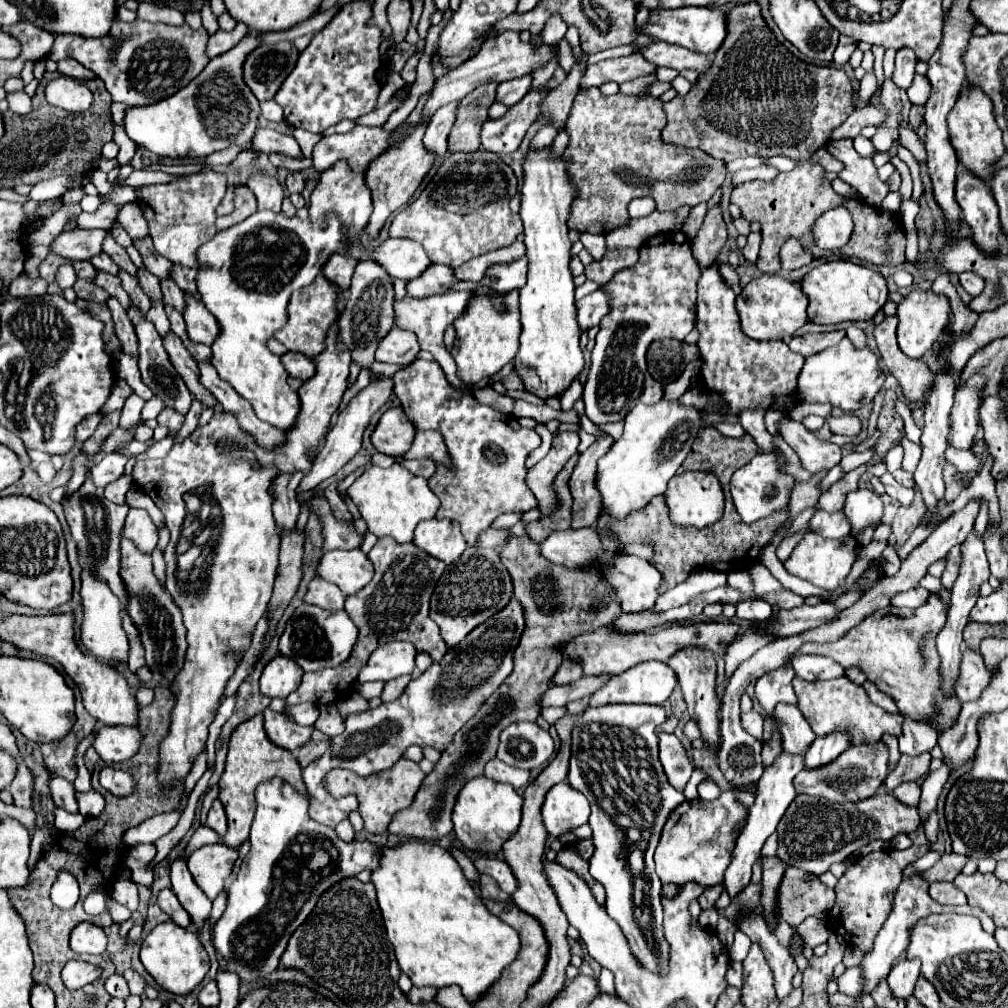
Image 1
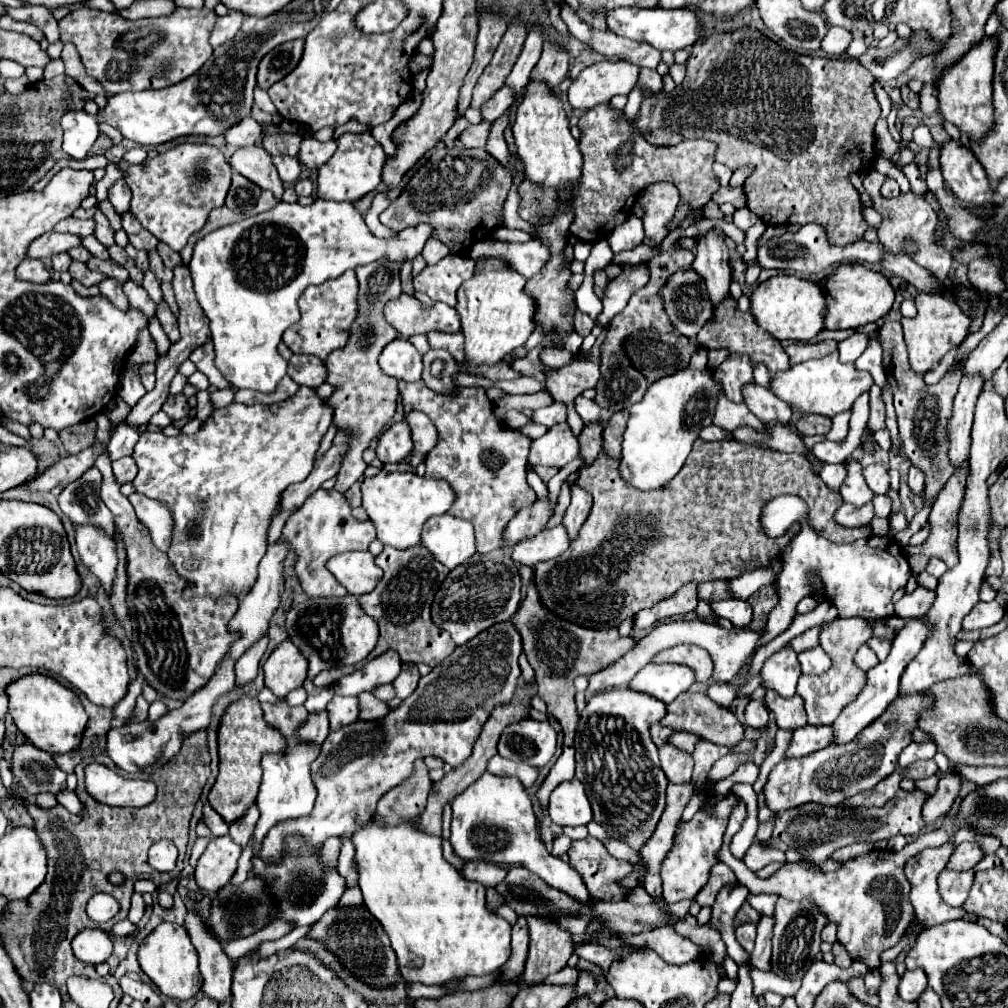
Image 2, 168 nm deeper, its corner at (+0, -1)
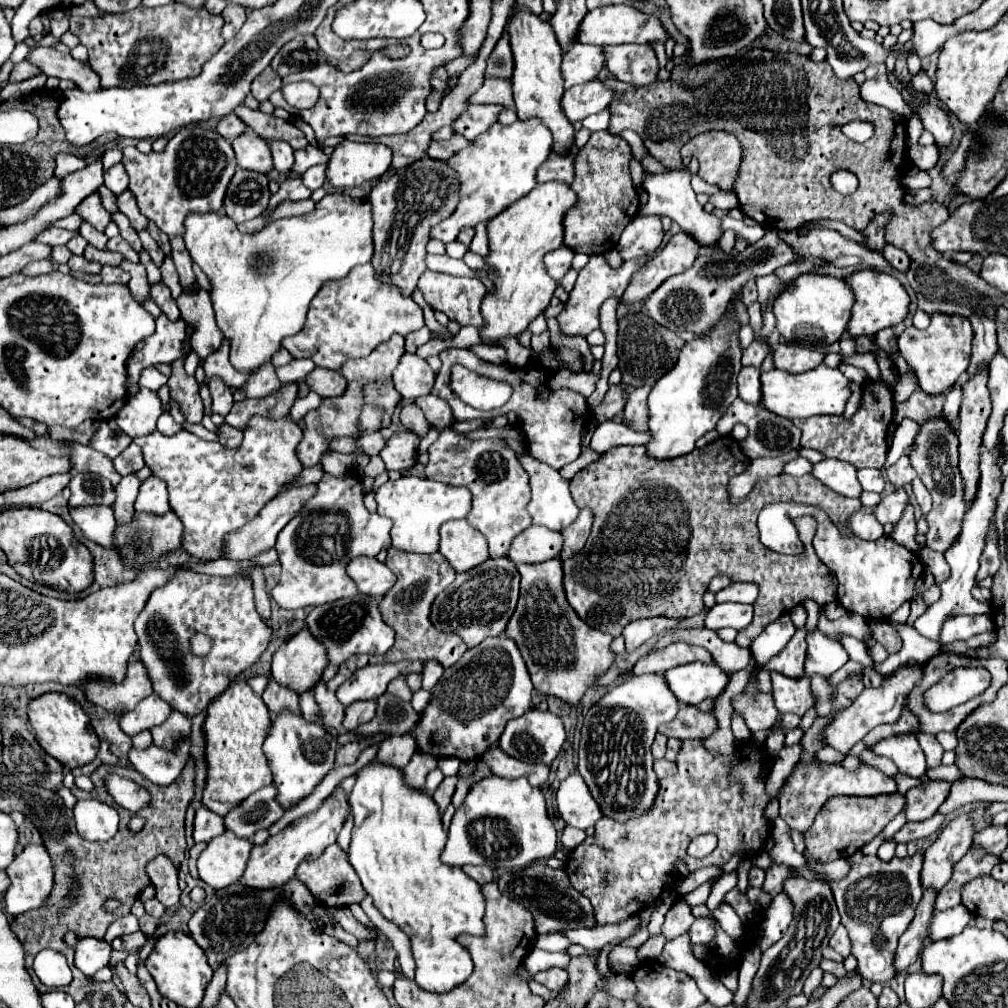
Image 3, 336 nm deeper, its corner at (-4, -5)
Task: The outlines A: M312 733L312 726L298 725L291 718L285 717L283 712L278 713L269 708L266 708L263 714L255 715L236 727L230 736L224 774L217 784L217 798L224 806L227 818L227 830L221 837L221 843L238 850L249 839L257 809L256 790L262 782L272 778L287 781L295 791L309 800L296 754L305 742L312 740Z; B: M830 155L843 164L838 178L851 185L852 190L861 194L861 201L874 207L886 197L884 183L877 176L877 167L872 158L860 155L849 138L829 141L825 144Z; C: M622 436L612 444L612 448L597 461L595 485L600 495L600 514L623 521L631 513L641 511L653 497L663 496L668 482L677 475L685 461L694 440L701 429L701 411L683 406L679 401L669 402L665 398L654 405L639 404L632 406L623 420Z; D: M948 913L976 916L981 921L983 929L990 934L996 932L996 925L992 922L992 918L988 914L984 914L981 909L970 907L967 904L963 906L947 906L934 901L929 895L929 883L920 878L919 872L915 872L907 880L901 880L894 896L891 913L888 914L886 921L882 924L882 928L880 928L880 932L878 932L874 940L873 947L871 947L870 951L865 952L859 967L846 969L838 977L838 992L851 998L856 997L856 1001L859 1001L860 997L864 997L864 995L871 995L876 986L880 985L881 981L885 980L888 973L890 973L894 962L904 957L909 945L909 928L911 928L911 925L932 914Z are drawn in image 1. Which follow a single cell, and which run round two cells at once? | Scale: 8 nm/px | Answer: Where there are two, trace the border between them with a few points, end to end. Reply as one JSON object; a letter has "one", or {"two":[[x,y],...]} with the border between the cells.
{"A":{"two":[[263,714],[262,726],[267,738],[277,746],[290,750],[295,755]]},"B":"one","C":"one","D":{"two":[[859,967],[860,988],[856,997]]}}

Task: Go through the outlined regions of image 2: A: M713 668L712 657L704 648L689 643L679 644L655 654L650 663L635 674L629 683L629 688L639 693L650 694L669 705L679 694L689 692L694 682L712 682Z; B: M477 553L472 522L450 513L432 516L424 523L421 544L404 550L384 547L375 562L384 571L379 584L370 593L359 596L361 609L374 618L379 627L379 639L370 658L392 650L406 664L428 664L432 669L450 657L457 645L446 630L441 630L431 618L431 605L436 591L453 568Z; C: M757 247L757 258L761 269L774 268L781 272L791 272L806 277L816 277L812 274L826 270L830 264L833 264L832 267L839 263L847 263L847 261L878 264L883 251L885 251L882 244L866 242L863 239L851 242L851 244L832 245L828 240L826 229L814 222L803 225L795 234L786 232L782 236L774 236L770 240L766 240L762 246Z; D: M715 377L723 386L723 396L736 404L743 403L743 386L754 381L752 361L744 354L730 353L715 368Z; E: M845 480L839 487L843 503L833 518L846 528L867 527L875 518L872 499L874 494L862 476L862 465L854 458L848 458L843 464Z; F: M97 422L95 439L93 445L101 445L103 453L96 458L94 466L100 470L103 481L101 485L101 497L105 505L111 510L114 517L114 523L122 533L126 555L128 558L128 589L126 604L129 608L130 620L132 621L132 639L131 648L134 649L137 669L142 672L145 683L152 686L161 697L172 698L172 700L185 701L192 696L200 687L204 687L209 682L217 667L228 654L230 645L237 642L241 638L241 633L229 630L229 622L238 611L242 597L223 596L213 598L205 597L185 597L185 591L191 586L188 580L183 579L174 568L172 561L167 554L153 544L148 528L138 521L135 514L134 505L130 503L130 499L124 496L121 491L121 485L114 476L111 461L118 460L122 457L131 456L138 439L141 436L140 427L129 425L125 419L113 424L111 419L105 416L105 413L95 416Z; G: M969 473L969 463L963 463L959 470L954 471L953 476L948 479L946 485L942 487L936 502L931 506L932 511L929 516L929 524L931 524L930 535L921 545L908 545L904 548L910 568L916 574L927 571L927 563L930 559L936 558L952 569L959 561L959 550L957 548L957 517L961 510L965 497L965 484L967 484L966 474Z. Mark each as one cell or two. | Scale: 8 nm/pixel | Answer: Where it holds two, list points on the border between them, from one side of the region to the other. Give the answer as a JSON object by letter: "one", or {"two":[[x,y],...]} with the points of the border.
{"A":{"two":[[650,661],[656,663],[684,663],[693,670],[697,681]]},"B":{"two":[[421,544],[436,558],[450,570]]},"C":"one","D":"one","E":{"two":[[870,501],[858,506],[848,502],[843,503]]},"F":{"two":[[115,425],[110,433],[106,447],[110,461]]},"G":"one"}

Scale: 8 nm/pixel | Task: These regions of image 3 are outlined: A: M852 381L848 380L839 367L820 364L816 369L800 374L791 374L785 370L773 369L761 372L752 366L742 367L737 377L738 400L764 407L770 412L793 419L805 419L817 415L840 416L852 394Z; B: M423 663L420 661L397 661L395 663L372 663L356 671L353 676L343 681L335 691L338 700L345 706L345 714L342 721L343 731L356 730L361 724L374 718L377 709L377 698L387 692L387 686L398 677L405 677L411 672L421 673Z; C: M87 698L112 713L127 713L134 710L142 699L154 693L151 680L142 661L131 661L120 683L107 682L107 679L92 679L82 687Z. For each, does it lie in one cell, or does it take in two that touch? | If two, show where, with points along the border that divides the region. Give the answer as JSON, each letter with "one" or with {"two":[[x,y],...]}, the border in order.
{"A":{"two":[[761,372],[759,377],[761,390],[760,405]]},"B":{"two":[[376,700],[357,700],[345,707]]},"C":"one"}

